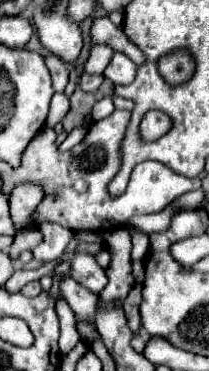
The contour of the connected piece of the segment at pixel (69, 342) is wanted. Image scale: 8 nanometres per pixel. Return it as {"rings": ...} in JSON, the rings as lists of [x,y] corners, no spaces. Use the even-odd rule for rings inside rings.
{"rings":[[[61,298],[61,303],[56,304],[56,312],[60,322],[58,346],[60,353],[66,355],[80,341],[80,337],[77,333],[74,313],[65,299]]]}

